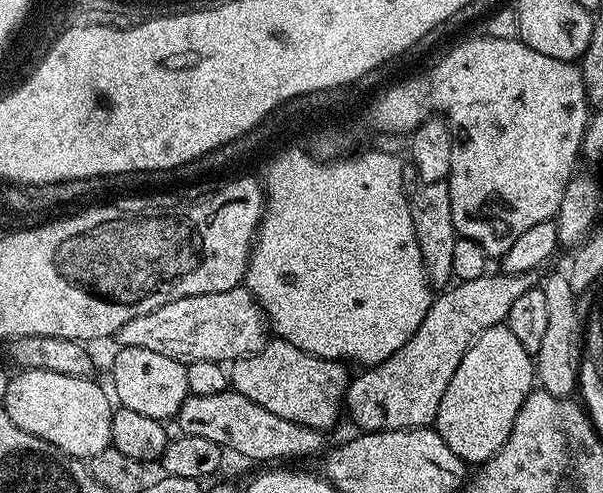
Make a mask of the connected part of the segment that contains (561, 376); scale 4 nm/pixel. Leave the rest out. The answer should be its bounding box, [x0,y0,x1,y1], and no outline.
[533,275,583,397]

